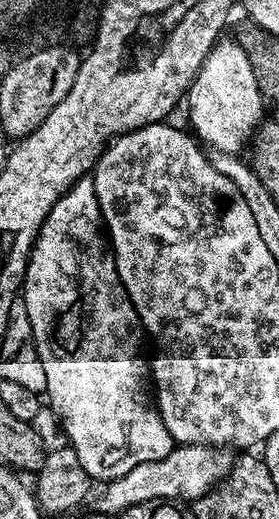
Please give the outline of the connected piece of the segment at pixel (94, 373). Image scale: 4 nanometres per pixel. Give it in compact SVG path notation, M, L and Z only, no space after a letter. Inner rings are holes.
M91 177L80 178L65 190L40 225L40 235L28 255L22 297L26 312L30 312L30 328L34 328L42 369L46 371L47 401L60 418L68 445L77 453L90 478L107 484L118 476L126 476L138 464L166 457L174 443L153 395L144 391L144 381L147 383L150 378L150 362L147 357L144 359L146 335L116 271L116 258L102 229L100 205Z

